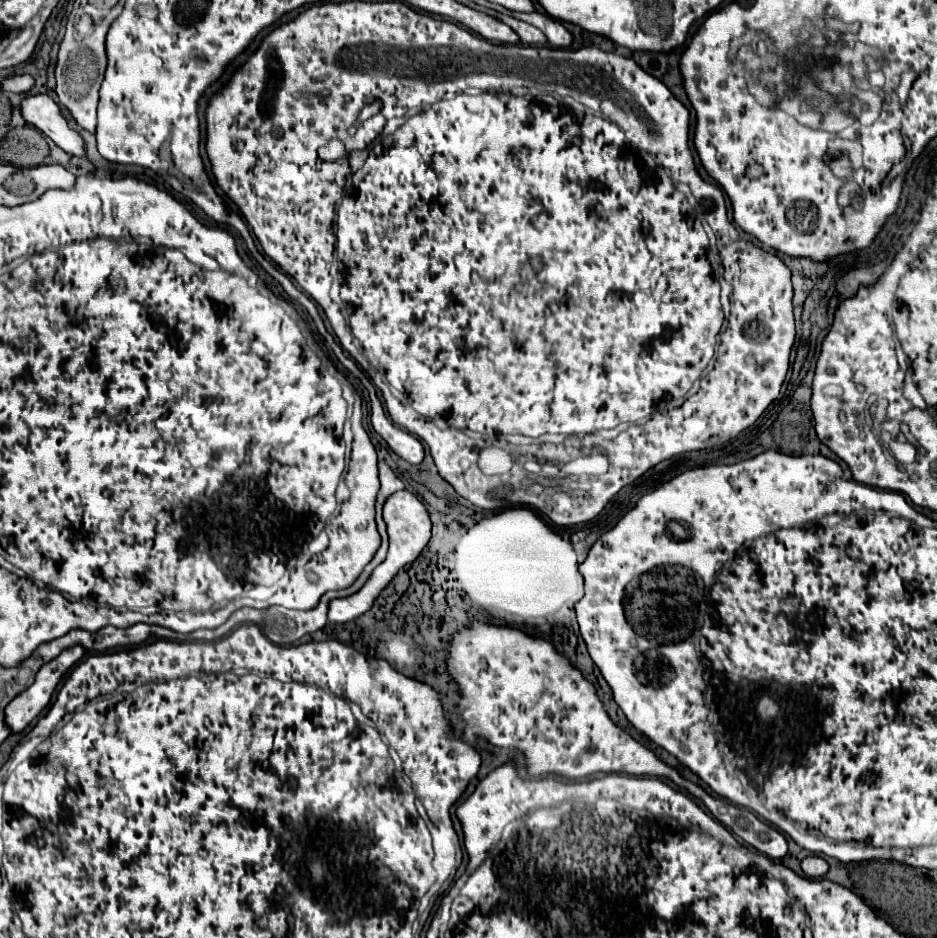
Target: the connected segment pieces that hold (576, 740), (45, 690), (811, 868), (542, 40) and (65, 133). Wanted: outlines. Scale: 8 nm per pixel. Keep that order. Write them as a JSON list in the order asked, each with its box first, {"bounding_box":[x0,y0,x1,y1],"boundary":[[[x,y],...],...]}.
[{"bounding_box":[448,622,788,860],"boundary":[[[474,622],[468,630],[454,634],[452,646],[448,648],[448,666],[450,666],[450,676],[460,684],[462,692],[460,706],[464,708],[464,732],[466,732],[466,737],[463,738],[467,742],[476,742],[481,738],[500,748],[520,750],[528,758],[528,774],[548,772],[548,774],[562,774],[566,778],[584,778],[596,772],[624,772],[632,776],[658,776],[658,778],[666,776],[678,786],[686,788],[692,796],[700,798],[706,804],[706,808],[716,816],[718,822],[722,822],[728,830],[732,830],[732,834],[742,838],[746,844],[754,846],[758,852],[766,854],[772,860],[780,860],[788,852],[786,838],[776,828],[760,820],[752,810],[734,806],[722,798],[708,794],[702,786],[684,780],[654,752],[650,752],[648,748],[638,744],[632,736],[622,732],[608,718],[602,702],[596,696],[594,686],[588,680],[584,680],[580,670],[576,670],[566,658],[558,656],[550,642],[530,638],[520,630]]]},{"bounding_box":[6,646,86,732],"boundary":[[[72,646],[56,660],[50,660],[44,664],[44,668],[38,670],[36,682],[26,688],[18,698],[14,698],[6,708],[6,722],[12,728],[12,732],[22,732],[50,702],[56,684],[64,678],[64,674],[86,654],[84,646]]]},{"bounding_box":[802,856,828,878],"boundary":[[[808,856],[802,860],[802,870],[810,878],[822,878],[828,872],[828,862],[820,856]]]},{"bounding_box":[498,14,548,46],"boundary":[[[498,14],[498,18],[504,24],[508,24],[520,36],[522,44],[528,44],[528,46],[546,46],[548,44],[548,38],[536,26],[532,26],[528,22],[522,22],[522,20],[516,20],[516,18],[508,16],[508,14]]]},{"bounding_box":[22,94,86,156],"boundary":[[[36,94],[22,100],[22,116],[36,126],[44,136],[54,140],[64,152],[74,156],[86,156],[86,142],[80,132],[72,130],[60,110],[60,106],[48,94]]]}]

